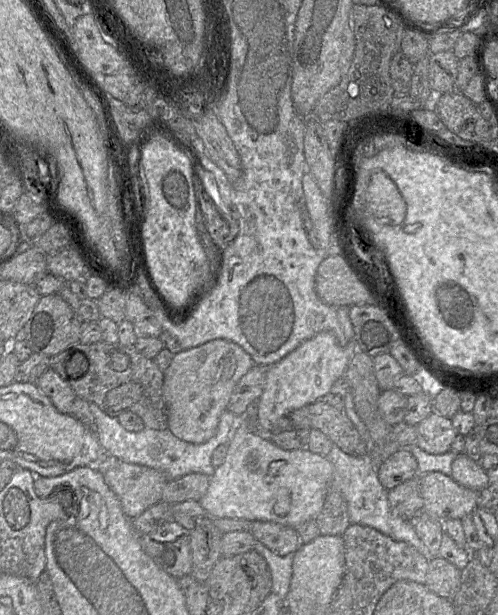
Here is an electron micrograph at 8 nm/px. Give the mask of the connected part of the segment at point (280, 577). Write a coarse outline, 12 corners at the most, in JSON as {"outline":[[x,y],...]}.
{"outline":[[255,539],[254,549],[268,564],[272,594],[285,599],[294,554],[278,556]]}

